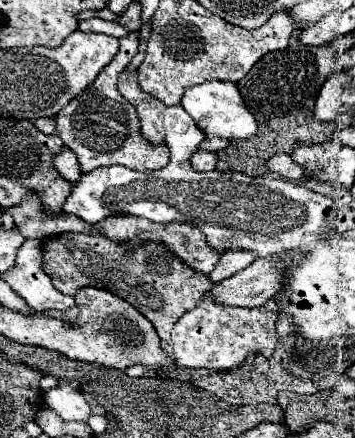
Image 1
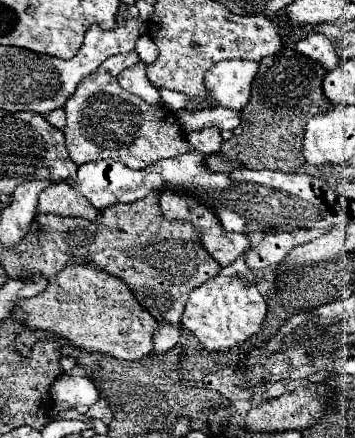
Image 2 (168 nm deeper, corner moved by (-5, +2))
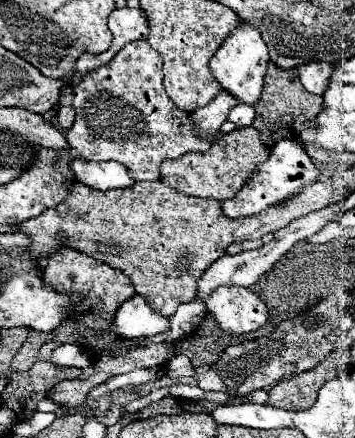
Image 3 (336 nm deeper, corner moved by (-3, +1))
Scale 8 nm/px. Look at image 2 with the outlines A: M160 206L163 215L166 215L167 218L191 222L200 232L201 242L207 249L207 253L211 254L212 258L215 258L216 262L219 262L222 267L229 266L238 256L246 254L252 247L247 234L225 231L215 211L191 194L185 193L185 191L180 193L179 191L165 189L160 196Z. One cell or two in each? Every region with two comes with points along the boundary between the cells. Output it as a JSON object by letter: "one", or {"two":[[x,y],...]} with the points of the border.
{"A":"one"}

